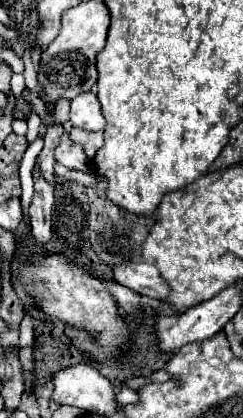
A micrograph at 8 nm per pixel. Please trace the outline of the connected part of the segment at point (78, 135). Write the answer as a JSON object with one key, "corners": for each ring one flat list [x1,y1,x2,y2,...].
{"corners":[[73,127,69,133,69,139,73,143,83,145,85,155,95,155,95,151,103,145,103,131,83,131,83,129]]}

